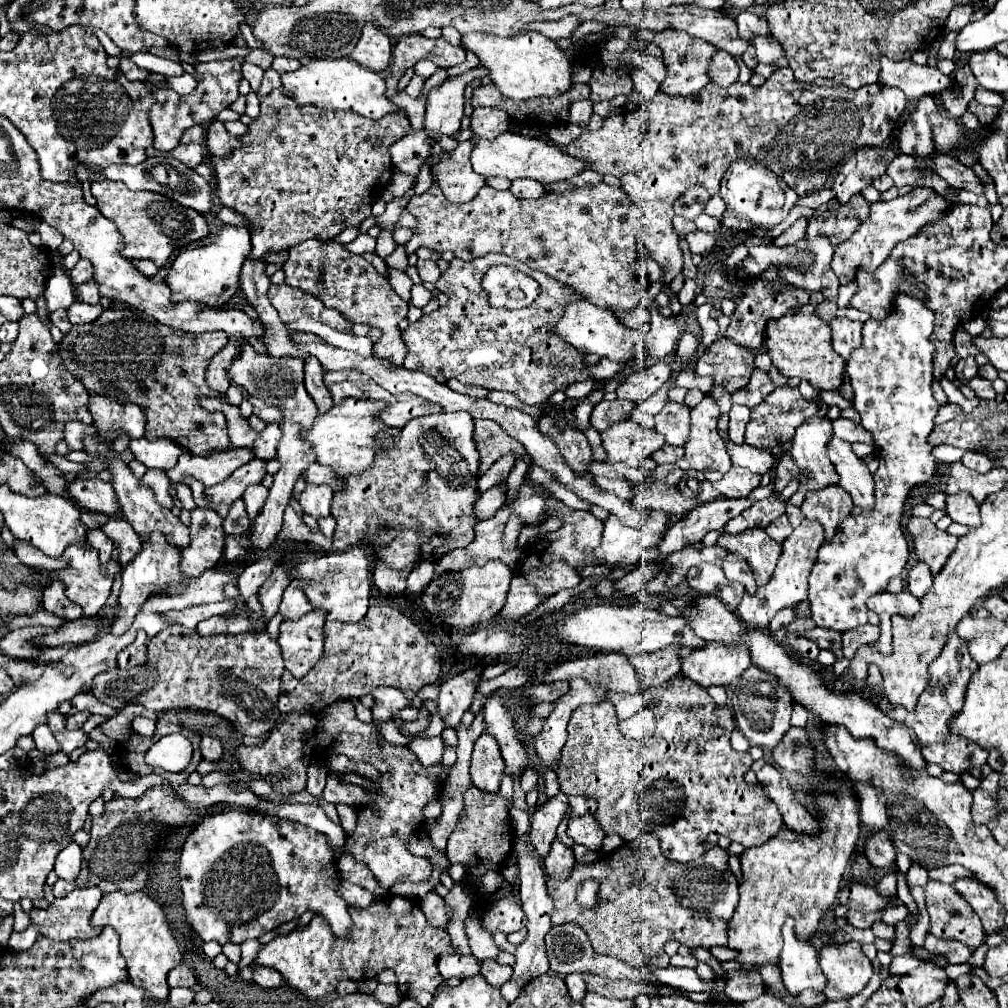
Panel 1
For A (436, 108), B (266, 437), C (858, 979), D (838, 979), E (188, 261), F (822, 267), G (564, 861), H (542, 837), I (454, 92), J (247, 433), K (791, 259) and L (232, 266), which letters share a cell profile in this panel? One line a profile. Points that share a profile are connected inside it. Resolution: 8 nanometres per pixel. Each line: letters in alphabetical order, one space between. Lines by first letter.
A I
B
C D
E L
F K
G
H
J

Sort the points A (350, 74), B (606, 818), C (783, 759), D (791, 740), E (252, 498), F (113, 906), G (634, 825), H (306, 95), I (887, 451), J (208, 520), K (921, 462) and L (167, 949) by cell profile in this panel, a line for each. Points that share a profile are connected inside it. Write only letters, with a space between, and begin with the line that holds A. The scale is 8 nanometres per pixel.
A H
B G
C D
E
F L
I K
J

